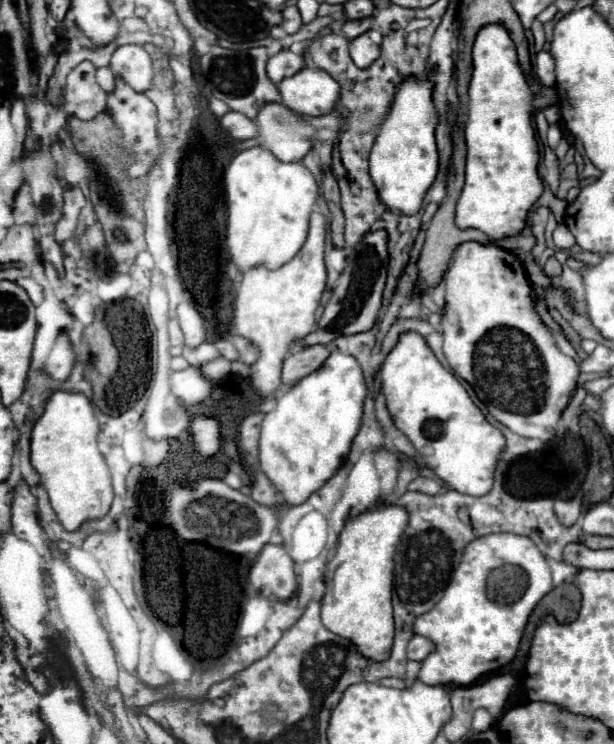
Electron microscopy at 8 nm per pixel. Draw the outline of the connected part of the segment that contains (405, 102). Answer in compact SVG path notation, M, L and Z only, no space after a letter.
M406 78L402 82L370 154L370 176L376 184L380 204L404 216L412 216L420 210L424 194L438 172L438 152L434 140L438 116L432 102L432 86L434 84L428 78Z

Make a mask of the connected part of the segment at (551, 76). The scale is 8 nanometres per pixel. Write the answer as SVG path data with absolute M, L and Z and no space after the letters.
M546 50L538 52L538 54L536 54L536 66L538 66L536 74L538 74L540 82L542 82L544 86L554 86L554 82L556 82L556 74L554 74L556 64L554 64L554 60L552 60L552 54L546 52Z

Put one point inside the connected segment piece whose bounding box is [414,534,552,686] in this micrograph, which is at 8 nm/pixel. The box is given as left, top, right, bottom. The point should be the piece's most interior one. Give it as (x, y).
(474, 634)

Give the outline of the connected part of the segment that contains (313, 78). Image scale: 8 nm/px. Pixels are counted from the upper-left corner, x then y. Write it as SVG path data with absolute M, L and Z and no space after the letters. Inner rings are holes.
M302 68L278 84L282 102L304 116L322 116L340 100L340 84L320 68Z

